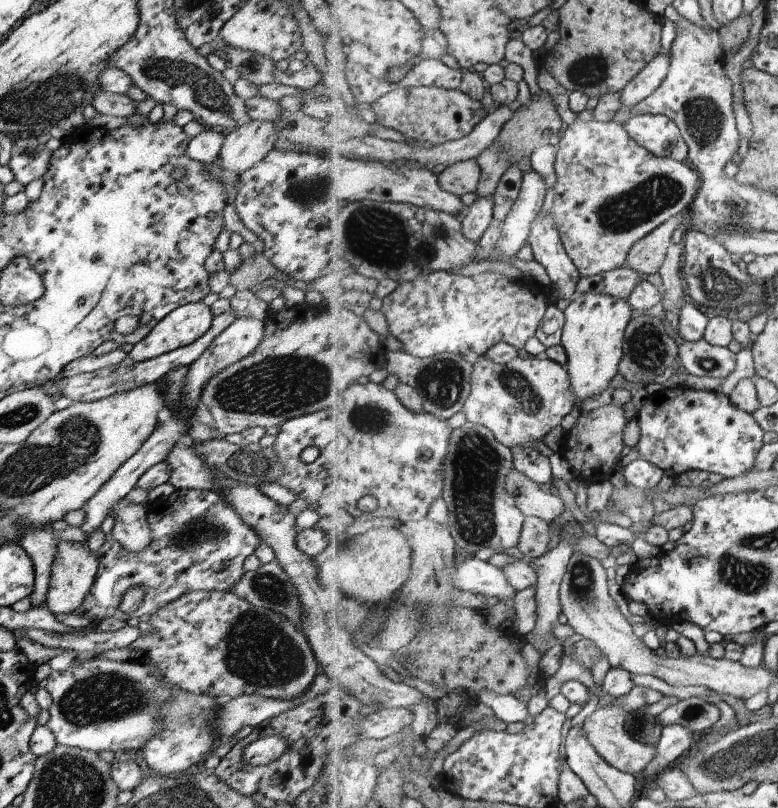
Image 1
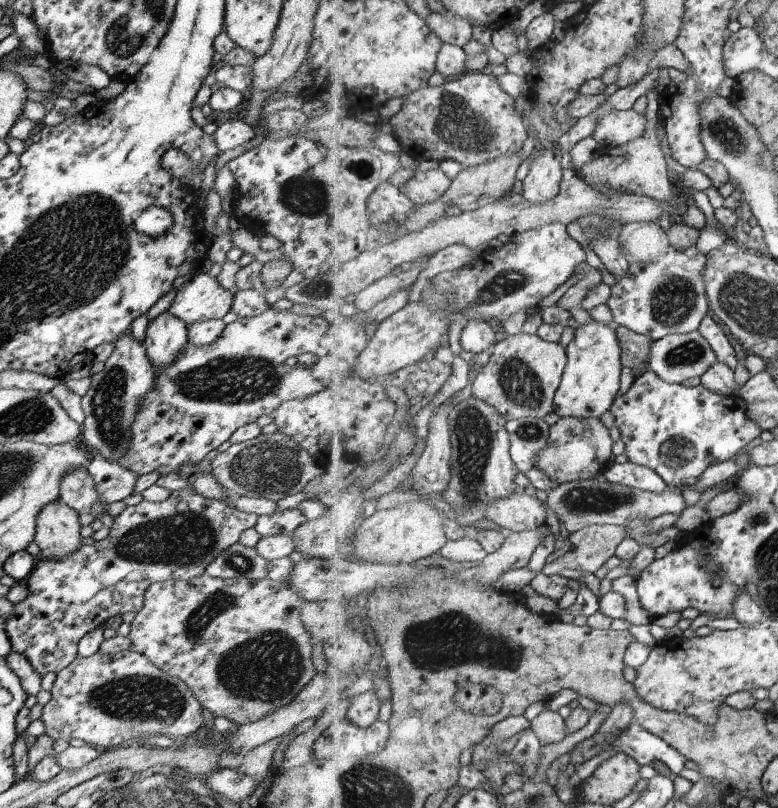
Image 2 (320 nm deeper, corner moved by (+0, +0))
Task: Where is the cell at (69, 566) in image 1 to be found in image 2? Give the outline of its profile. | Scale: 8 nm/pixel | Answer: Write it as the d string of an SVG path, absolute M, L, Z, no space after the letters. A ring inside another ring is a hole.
M61 501L45 504L37 514L33 541L39 548L38 558L63 560L81 548L78 514Z

